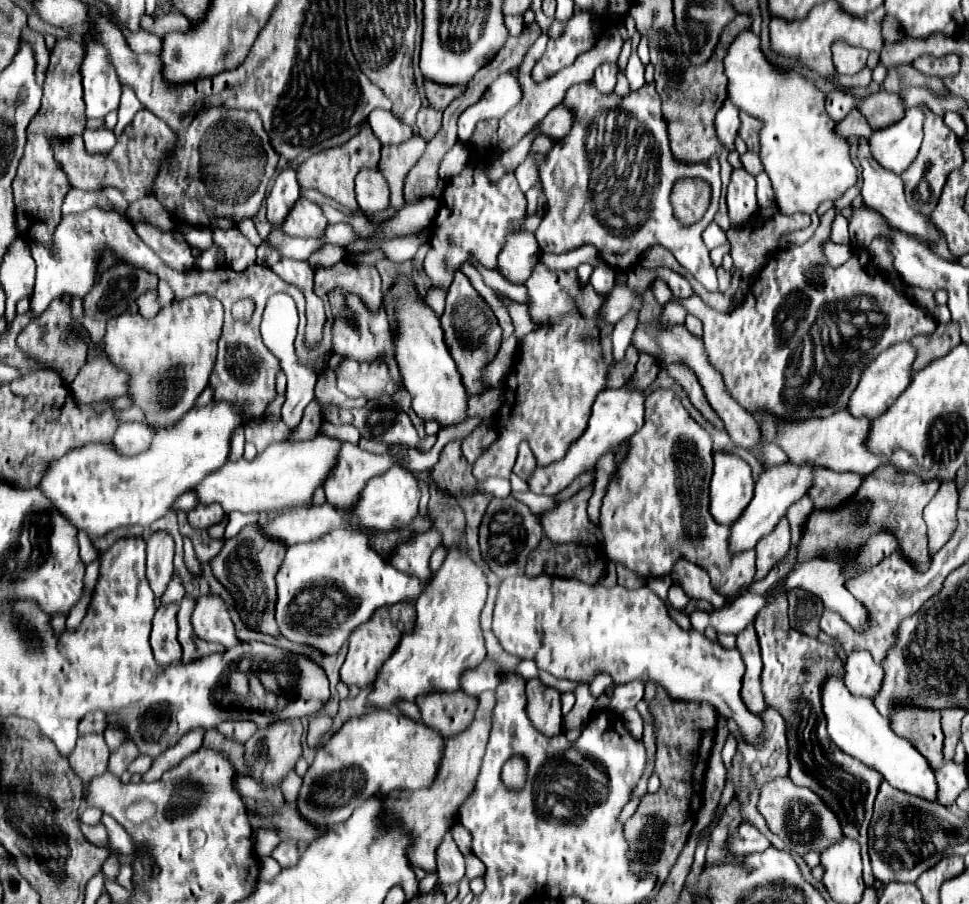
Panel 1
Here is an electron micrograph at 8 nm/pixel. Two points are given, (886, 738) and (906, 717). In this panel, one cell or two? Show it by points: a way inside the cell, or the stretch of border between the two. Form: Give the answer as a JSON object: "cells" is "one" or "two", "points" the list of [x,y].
{"cells":"two","points":[[890,719],[890,725],[893,727],[893,730],[898,735],[909,740],[921,754],[924,754],[925,758],[928,758],[929,764],[936,771]]}

